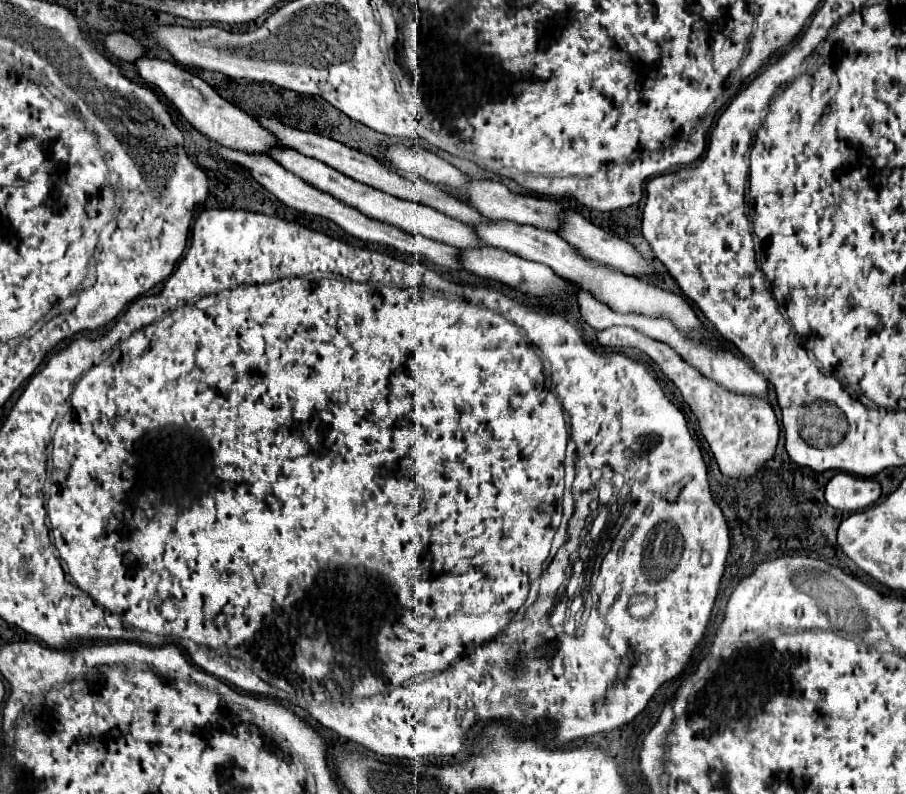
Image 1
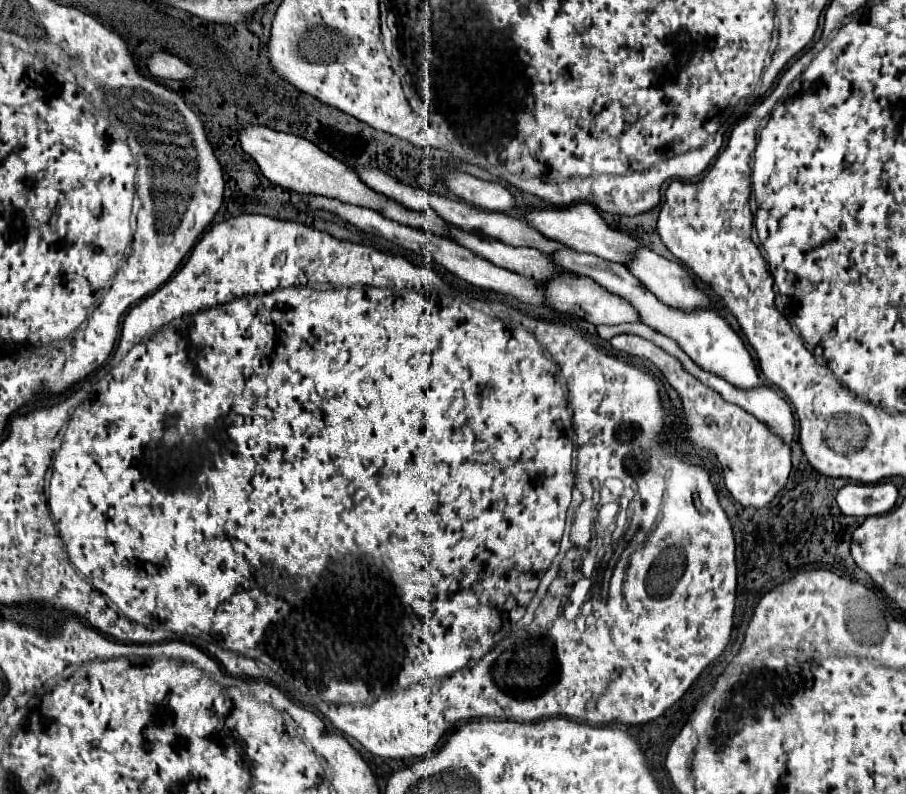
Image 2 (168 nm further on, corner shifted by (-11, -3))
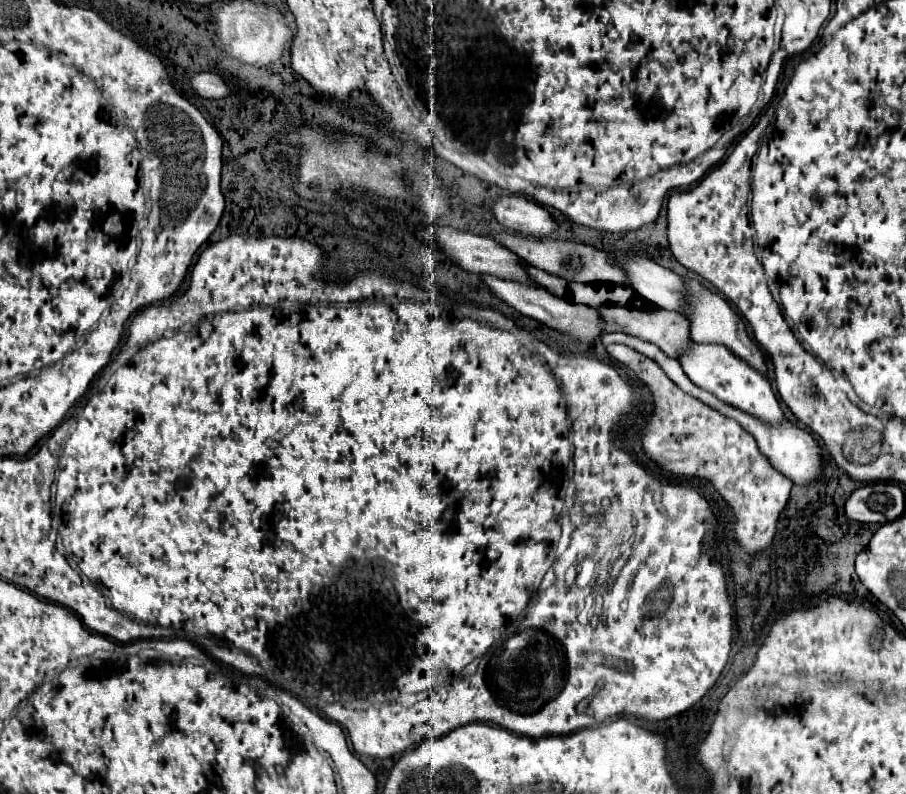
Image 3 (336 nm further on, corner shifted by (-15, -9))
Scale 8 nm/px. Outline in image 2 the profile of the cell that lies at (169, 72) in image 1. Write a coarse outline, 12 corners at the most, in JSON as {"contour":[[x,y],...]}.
{"contour":[[265,126],[239,132],[277,186],[381,212],[449,236],[431,208],[409,210],[305,138]]}

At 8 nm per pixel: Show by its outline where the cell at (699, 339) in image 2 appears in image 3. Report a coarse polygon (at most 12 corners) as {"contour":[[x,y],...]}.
{"contour":[[689,342],[685,374],[727,404],[783,420],[769,380],[723,344]]}

